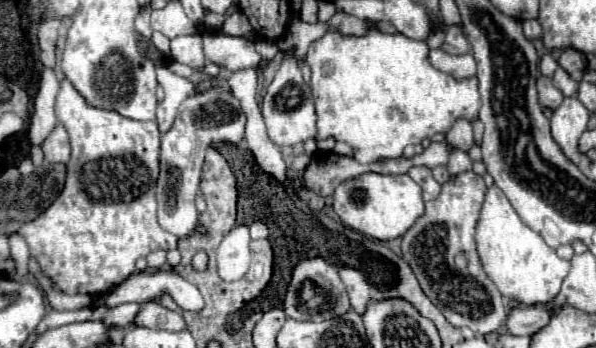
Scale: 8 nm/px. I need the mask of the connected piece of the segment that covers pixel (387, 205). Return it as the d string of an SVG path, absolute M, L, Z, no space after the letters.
M365 173L337 187L333 195L333 209L343 223L355 231L379 241L391 241L403 237L411 225L423 215L425 201L419 185L409 175L379 175Z

